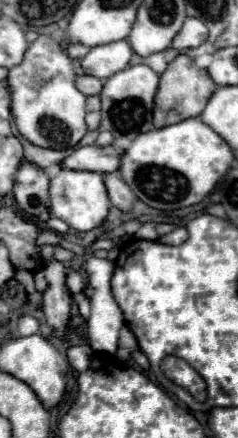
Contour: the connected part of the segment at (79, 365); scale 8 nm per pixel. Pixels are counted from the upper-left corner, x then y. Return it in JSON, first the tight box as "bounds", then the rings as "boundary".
{"bounds":[68,344,92,372],"boundary":[[[88,344],[82,346],[68,346],[68,360],[70,366],[78,372],[82,372],[84,368],[88,368],[88,360],[92,356],[92,348]]]}

